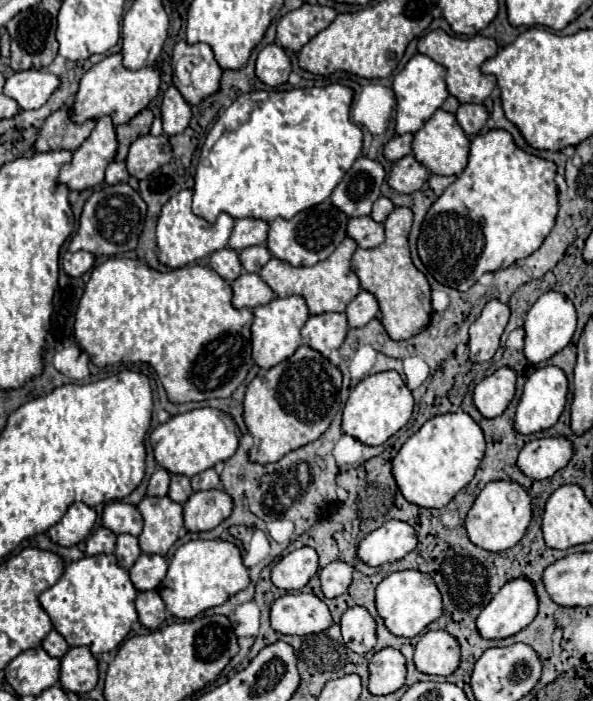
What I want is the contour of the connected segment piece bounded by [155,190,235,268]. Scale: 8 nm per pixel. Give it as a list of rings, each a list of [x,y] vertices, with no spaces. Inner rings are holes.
[[[181,190],[177,196],[173,196],[159,214],[157,220],[157,250],[159,250],[159,262],[167,268],[181,268],[187,266],[199,258],[205,258],[213,254],[215,250],[223,250],[229,242],[231,230],[233,230],[233,218],[229,214],[221,214],[215,222],[215,226],[209,226],[203,218],[195,216],[191,212],[191,190]]]

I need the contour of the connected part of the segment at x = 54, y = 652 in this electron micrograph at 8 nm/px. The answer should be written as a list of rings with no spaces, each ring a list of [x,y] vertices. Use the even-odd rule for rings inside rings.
[[[51,630],[47,636],[45,636],[45,640],[43,640],[43,644],[41,644],[43,648],[45,648],[45,652],[49,654],[49,656],[53,656],[53,658],[61,658],[65,652],[67,652],[67,642],[65,642],[65,638],[61,636],[61,634],[57,634],[55,630]]]

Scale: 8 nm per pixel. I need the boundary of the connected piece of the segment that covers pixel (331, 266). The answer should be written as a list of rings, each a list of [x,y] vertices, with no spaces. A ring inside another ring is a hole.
[[[345,238],[339,244],[339,248],[327,260],[321,260],[315,266],[309,266],[309,268],[305,268],[305,266],[293,268],[287,262],[271,258],[261,268],[259,276],[279,298],[285,298],[285,296],[305,298],[307,308],[309,308],[309,316],[317,316],[317,314],[325,314],[325,312],[343,312],[345,306],[361,292],[359,280],[351,272],[351,264],[349,264],[355,248],[357,248],[357,244],[351,238]]]

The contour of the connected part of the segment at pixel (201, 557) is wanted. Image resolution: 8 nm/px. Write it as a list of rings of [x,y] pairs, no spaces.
[[[191,540],[177,548],[169,562],[169,570],[157,586],[167,612],[181,620],[191,620],[207,608],[221,606],[227,598],[245,590],[249,584],[249,572],[243,566],[239,548],[223,540]]]

